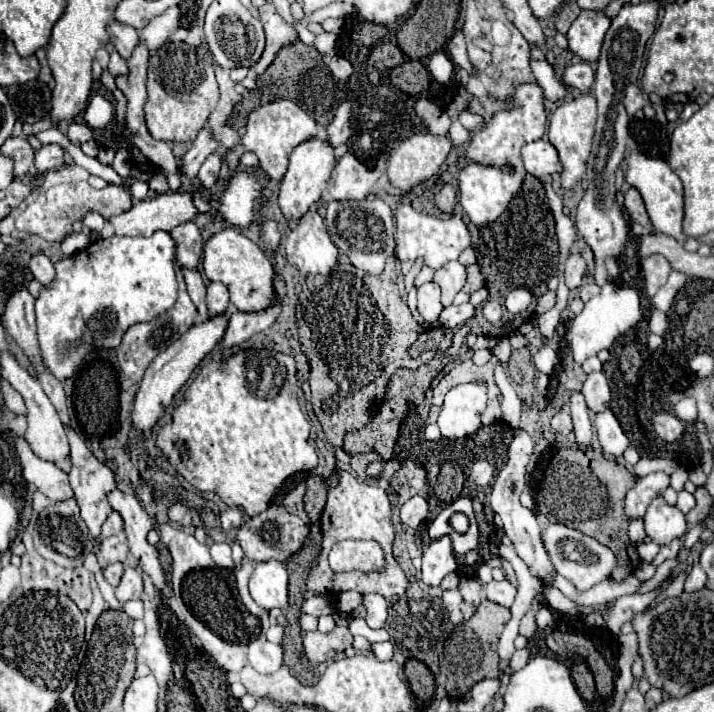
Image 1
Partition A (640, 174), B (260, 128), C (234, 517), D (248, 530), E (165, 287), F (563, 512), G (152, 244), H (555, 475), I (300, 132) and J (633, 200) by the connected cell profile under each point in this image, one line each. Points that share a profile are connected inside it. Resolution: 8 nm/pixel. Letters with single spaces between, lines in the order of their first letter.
A
B I
C
D
E G
F H
J

